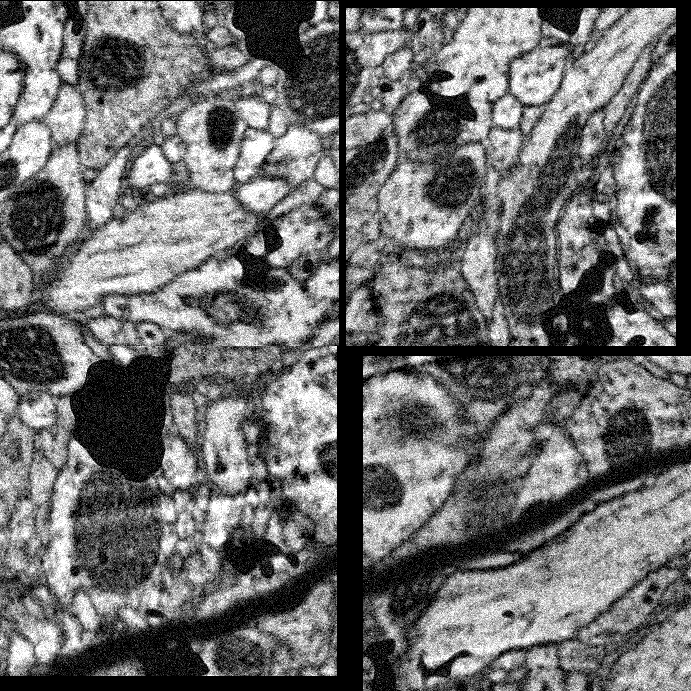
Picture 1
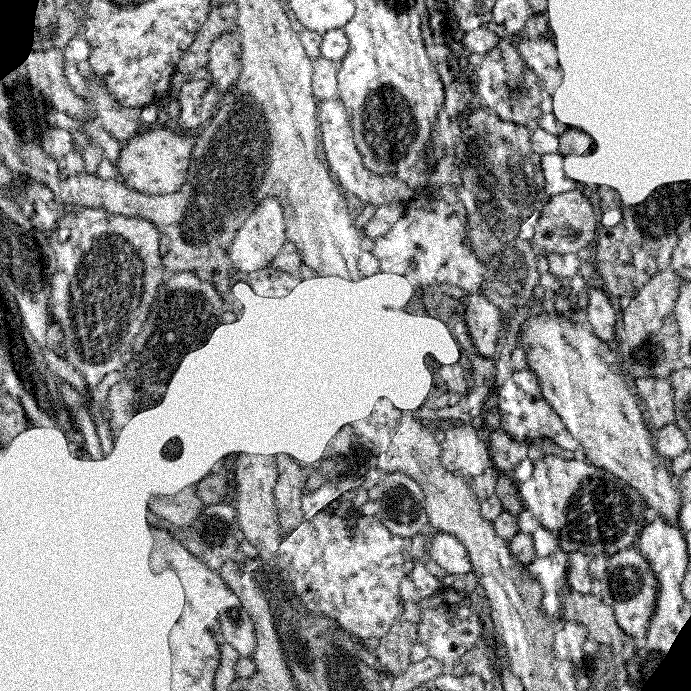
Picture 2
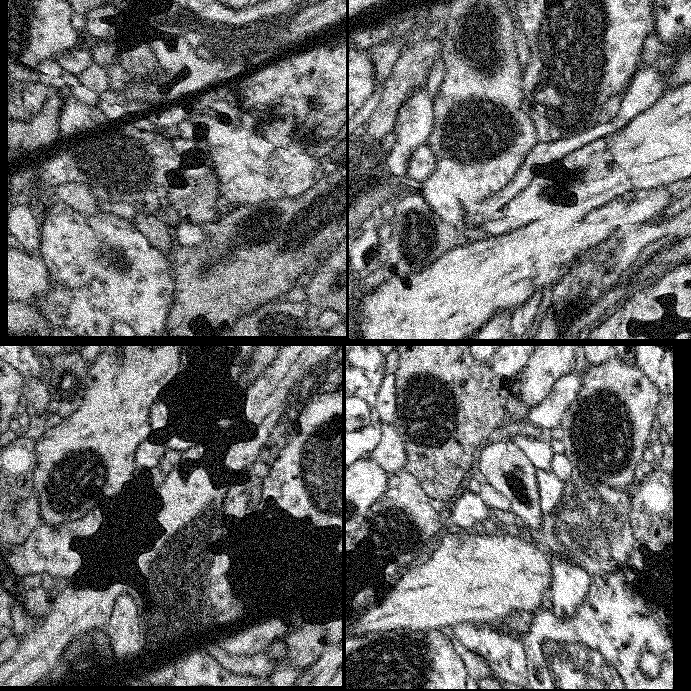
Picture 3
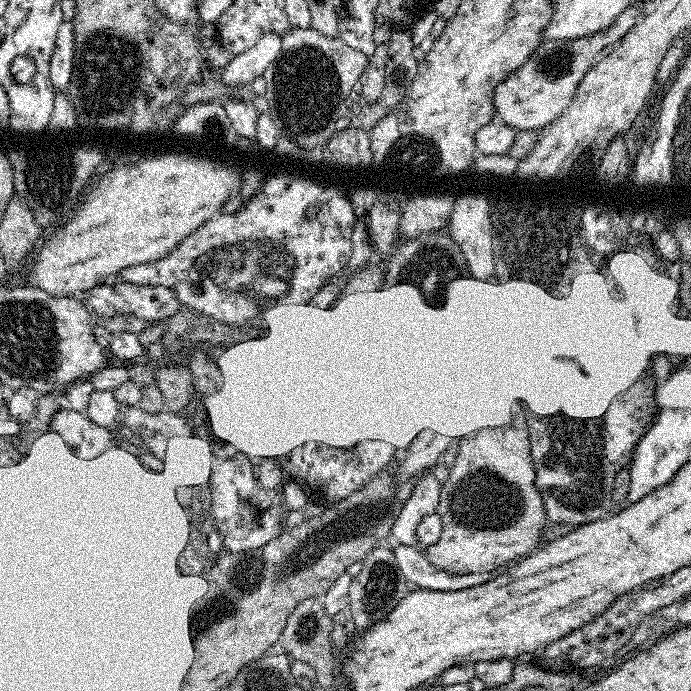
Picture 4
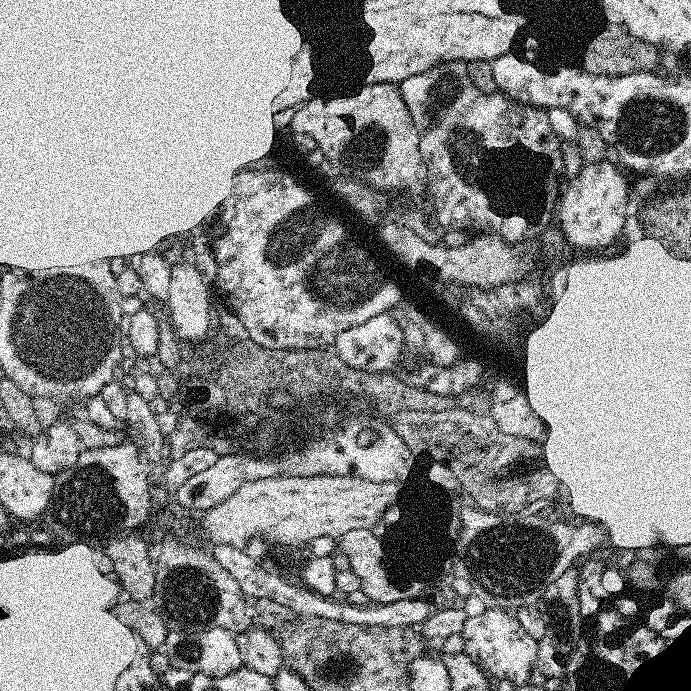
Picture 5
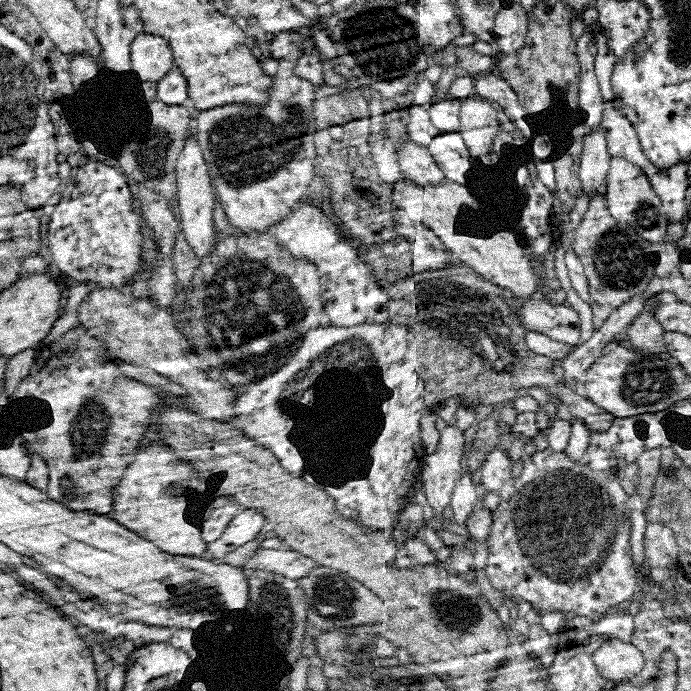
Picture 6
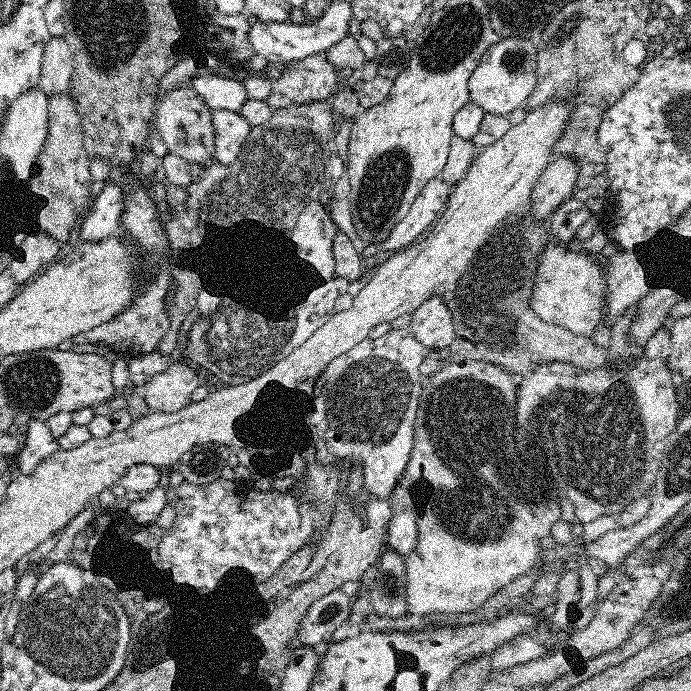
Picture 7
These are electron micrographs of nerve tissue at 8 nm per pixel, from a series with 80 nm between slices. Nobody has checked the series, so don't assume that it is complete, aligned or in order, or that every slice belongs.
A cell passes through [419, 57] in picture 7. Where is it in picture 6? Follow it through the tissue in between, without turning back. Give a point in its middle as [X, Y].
[211, 52]

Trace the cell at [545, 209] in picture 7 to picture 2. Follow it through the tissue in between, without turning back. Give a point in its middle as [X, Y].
[224, 60]

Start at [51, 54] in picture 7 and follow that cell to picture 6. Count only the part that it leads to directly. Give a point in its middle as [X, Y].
[594, 158]

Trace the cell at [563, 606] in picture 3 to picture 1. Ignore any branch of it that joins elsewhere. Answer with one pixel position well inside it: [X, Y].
[259, 196]

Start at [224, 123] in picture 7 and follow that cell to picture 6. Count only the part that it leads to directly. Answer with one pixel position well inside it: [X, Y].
[450, 154]

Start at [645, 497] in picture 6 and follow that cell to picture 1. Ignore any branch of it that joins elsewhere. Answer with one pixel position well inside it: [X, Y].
[41, 482]

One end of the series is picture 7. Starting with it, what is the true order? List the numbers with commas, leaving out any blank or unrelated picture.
7, 2, 3, 4, 1, 5, 6

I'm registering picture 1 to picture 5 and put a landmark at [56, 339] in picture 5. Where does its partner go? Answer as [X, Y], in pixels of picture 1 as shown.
[109, 520]

